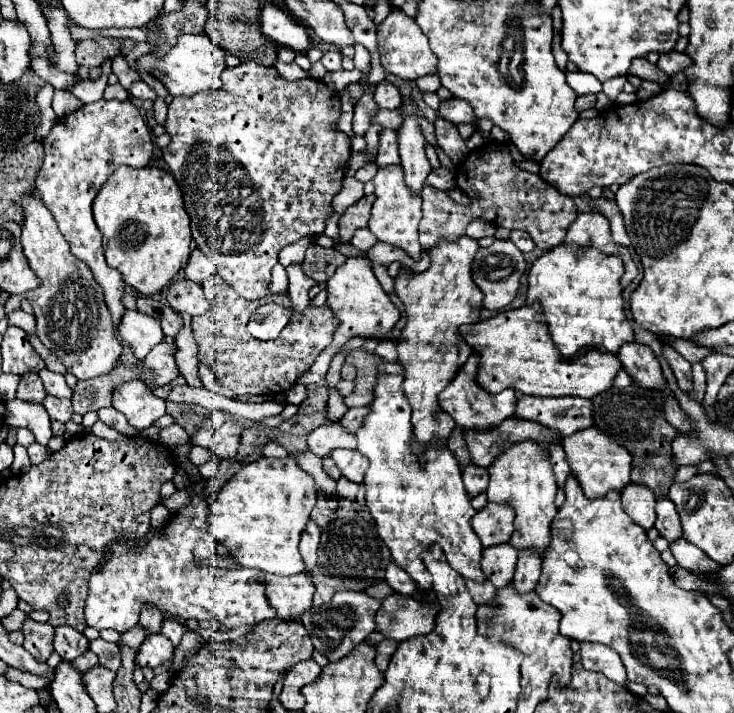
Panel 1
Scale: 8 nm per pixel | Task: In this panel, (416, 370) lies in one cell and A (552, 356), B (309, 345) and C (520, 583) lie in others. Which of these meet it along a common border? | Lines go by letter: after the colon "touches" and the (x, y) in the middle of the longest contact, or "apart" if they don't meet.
A: touches (463, 337)
B: apart
C: apart

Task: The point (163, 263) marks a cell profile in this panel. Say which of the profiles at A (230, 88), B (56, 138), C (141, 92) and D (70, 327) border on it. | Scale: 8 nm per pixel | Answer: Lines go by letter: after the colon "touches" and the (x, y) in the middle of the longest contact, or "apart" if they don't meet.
A: touches (183, 204)
B: touches (97, 225)
C: apart
D: apart

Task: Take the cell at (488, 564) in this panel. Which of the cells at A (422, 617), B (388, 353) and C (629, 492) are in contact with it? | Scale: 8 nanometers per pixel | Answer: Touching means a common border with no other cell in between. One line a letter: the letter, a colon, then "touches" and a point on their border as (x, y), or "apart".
A: apart
B: apart
C: apart

